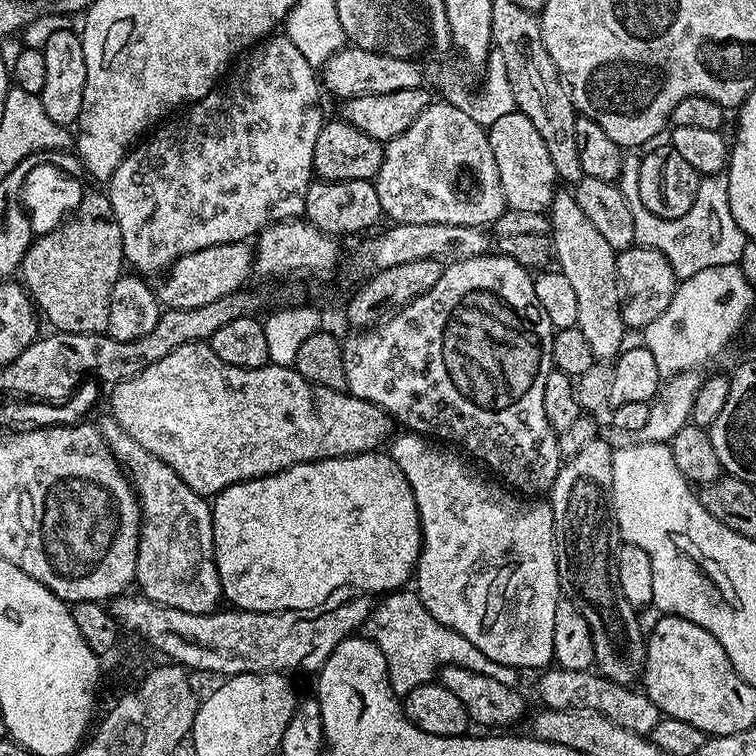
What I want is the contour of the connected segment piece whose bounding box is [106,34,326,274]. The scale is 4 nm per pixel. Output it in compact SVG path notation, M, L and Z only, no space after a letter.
M280 34L280 36L275 36L273 35L271 38L257 43L231 69L230 75L223 83L213 88L212 92L203 96L201 100L195 101L187 110L181 111L179 115L172 118L177 118L177 120L169 119L167 122L161 123L147 139L137 143L124 157L124 161L114 170L112 179L107 181L106 195L112 203L112 209L118 218L118 226L122 230L124 258L131 267L132 264L136 267L133 269L137 273L163 273L175 260L182 258L186 254L194 254L194 250L202 250L206 246L229 244L239 240L248 242L259 236L260 231L268 227L269 224L276 224L280 220L294 220L304 216L306 190L311 186L314 179L312 171L314 142L318 142L320 128L326 122L326 116L320 113L320 88L322 92L322 84L318 79L317 69L310 62L306 62L306 58L302 58L302 53L298 51L298 46L294 46L294 42L290 42L287 35Z

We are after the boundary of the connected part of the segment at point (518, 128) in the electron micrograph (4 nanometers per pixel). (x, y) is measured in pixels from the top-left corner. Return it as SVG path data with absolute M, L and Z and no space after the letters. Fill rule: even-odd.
M514 110L498 118L498 122L494 122L491 128L487 129L487 133L507 207L547 213L558 191L558 177L554 170L554 162L550 162L550 154L546 151L546 142L542 142L534 122L530 122L526 114Z

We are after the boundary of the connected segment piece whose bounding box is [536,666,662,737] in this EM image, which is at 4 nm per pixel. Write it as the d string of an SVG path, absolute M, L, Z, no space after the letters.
M559 666L549 667L539 673L540 681L536 688L540 691L540 704L554 710L594 710L606 718L610 718L622 730L630 730L639 736L651 737L654 726L662 718L658 706L650 702L644 691L637 690L627 684L610 682L595 670L566 670Z

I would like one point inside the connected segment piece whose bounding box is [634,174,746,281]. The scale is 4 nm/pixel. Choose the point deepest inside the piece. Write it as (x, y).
(694, 241)

